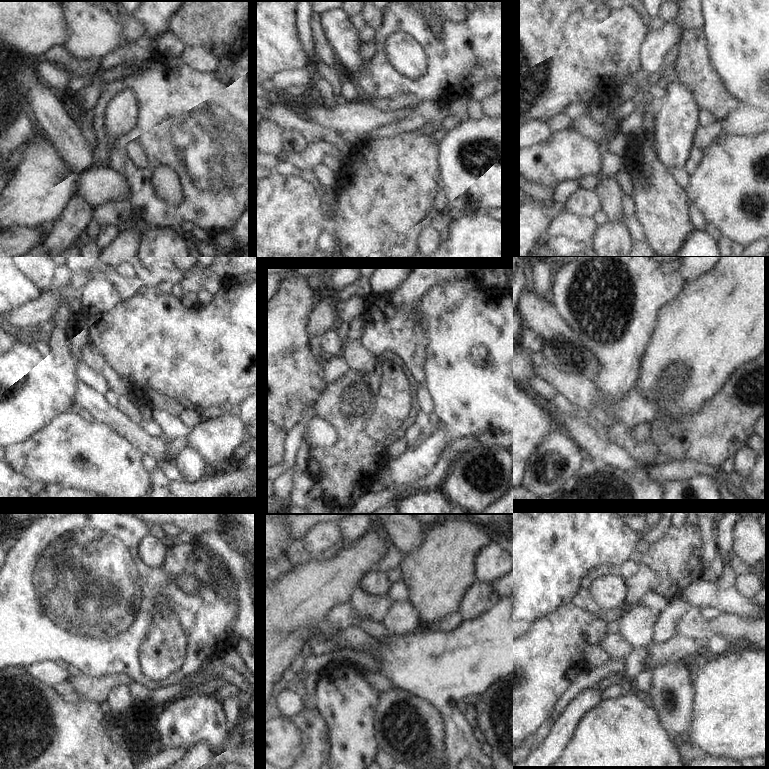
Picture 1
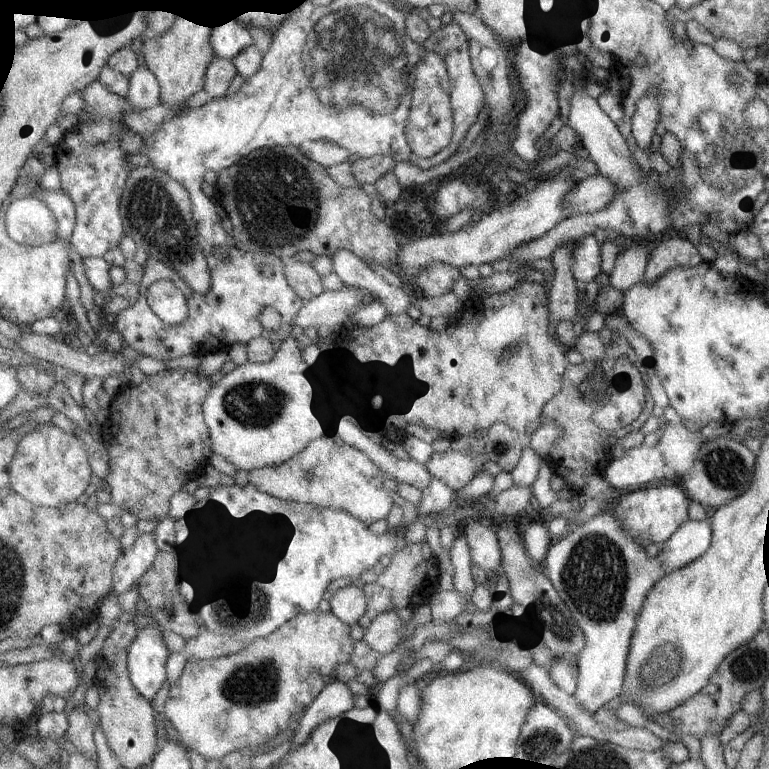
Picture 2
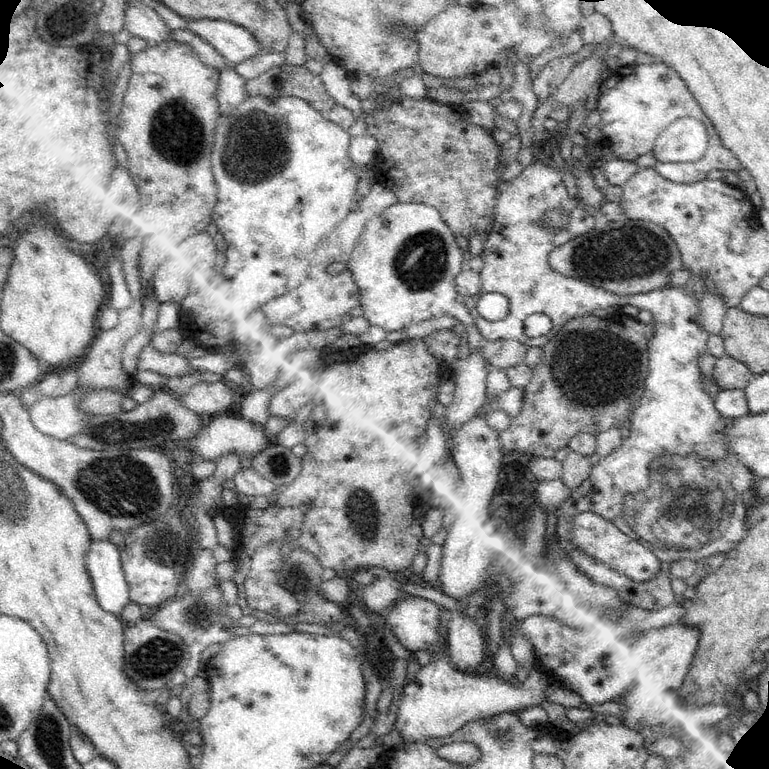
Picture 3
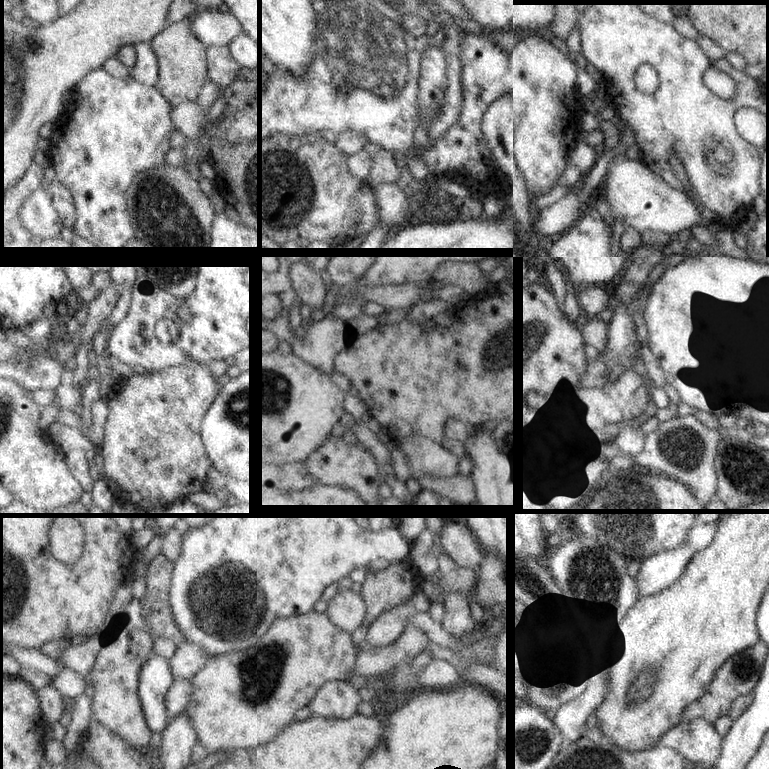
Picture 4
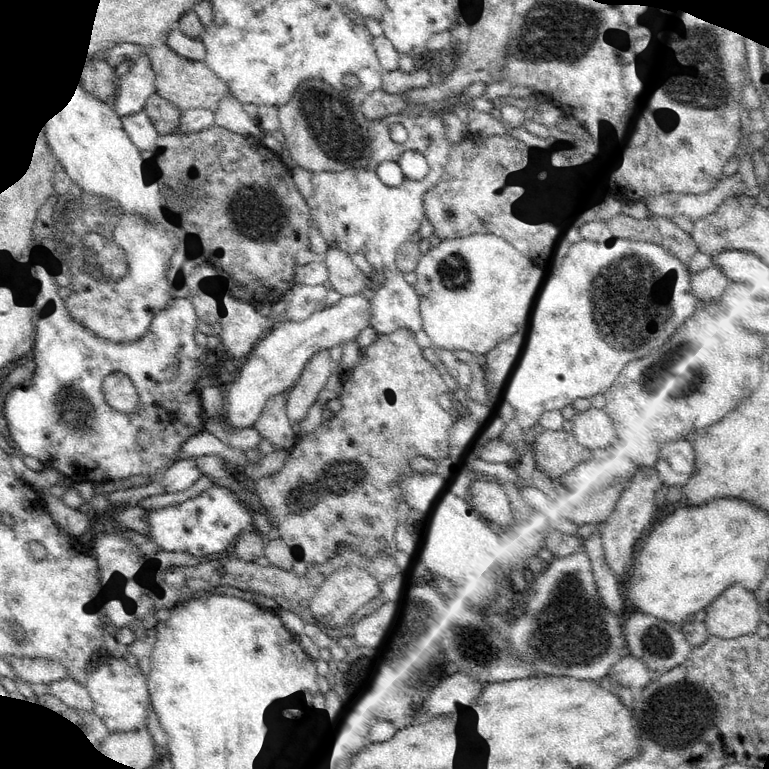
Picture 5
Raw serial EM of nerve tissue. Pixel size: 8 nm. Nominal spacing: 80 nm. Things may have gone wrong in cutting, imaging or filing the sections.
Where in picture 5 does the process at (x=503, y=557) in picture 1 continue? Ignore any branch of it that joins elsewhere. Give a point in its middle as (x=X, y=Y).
(x=132, y=90)

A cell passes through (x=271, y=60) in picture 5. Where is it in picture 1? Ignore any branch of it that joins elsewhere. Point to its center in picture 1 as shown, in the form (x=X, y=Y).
(x=349, y=702)

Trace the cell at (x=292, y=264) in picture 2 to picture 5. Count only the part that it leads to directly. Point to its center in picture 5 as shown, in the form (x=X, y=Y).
(x=344, y=278)

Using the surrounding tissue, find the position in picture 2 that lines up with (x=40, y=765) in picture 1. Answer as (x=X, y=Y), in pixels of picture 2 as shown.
(x=309, y=245)

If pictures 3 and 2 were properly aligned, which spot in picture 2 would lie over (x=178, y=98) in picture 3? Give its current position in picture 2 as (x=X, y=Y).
(x=225, y=693)

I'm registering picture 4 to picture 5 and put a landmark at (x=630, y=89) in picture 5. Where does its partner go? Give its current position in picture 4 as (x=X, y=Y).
(x=16, y=498)

